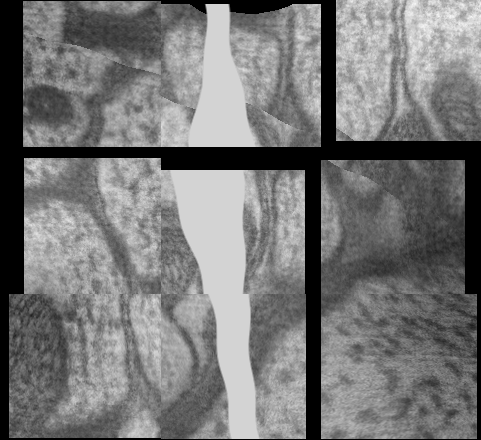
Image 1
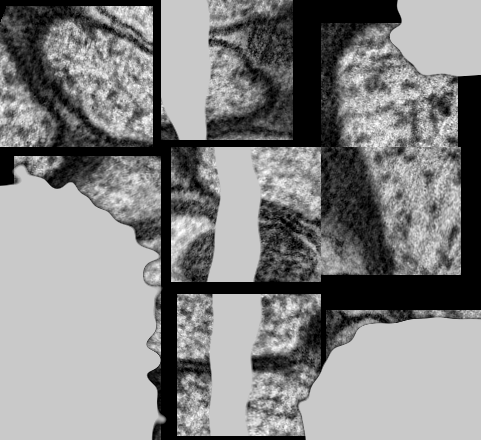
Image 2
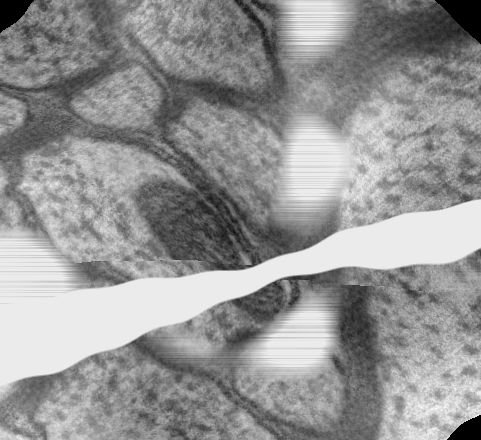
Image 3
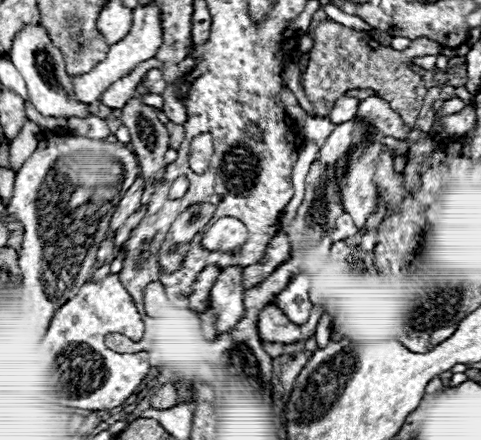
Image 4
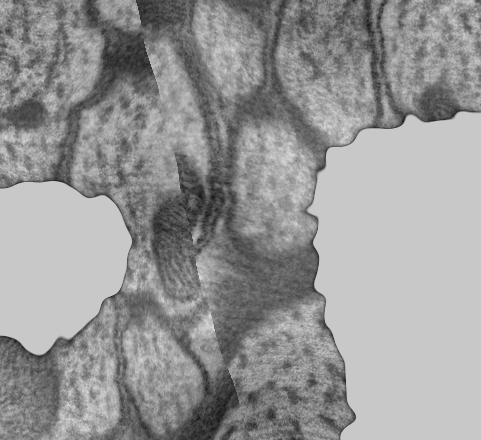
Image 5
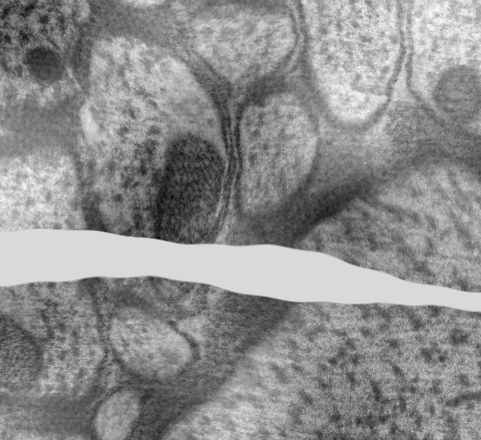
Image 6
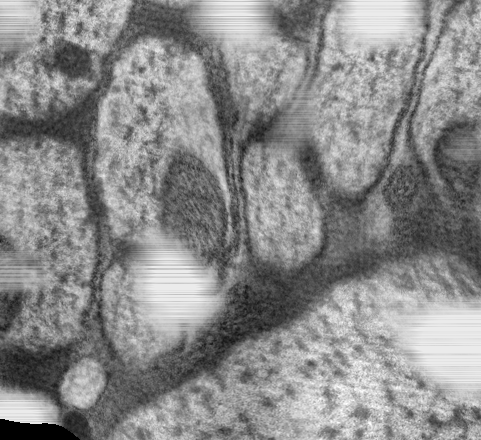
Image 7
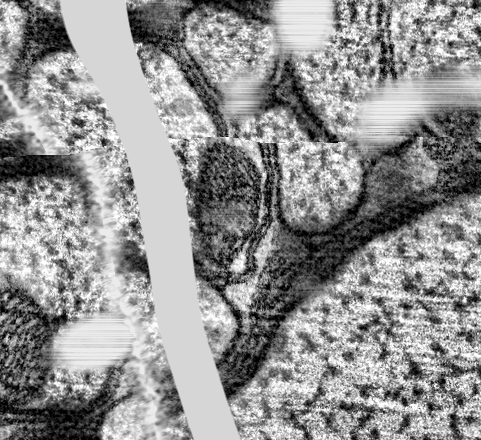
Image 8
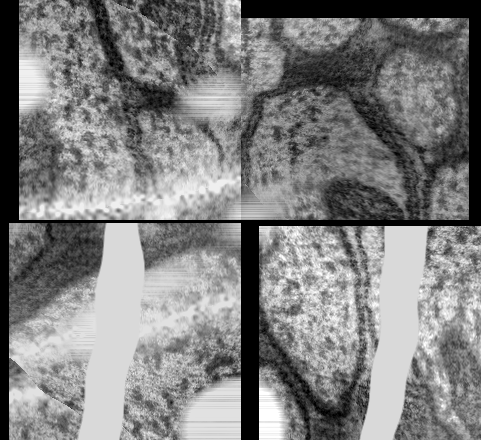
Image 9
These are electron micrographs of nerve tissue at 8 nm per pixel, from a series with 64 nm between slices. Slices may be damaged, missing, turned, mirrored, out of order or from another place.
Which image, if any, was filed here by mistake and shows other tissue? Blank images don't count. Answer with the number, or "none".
4

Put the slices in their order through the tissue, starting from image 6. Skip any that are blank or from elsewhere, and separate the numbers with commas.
6, 8, 7, 1, 3, 5, 9, 2

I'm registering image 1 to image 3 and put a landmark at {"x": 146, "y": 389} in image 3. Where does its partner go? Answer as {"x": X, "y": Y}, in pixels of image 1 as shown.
{"x": 93, "y": 261}

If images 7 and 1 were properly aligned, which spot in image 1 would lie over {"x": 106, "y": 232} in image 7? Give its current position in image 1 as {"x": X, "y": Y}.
{"x": 133, "y": 270}

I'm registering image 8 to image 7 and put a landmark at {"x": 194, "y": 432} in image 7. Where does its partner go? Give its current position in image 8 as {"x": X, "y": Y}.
{"x": 283, "y": 416}

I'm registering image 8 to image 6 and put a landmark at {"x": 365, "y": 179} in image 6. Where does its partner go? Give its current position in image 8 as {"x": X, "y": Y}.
{"x": 417, "y": 198}

